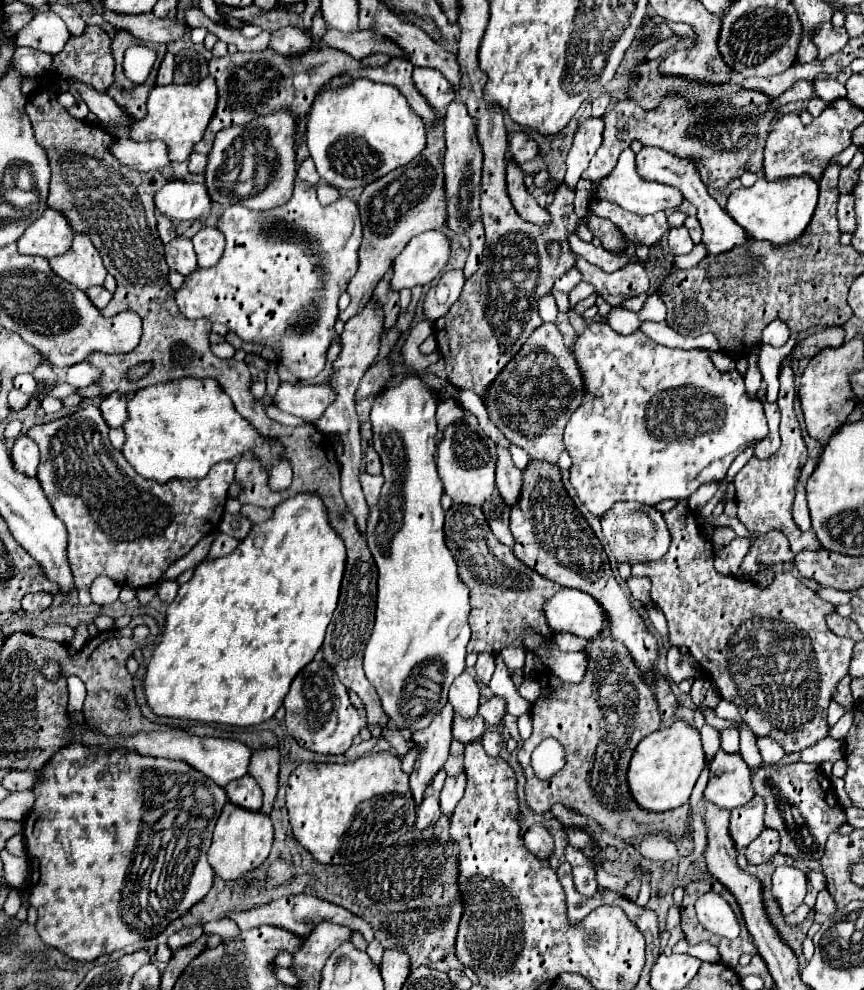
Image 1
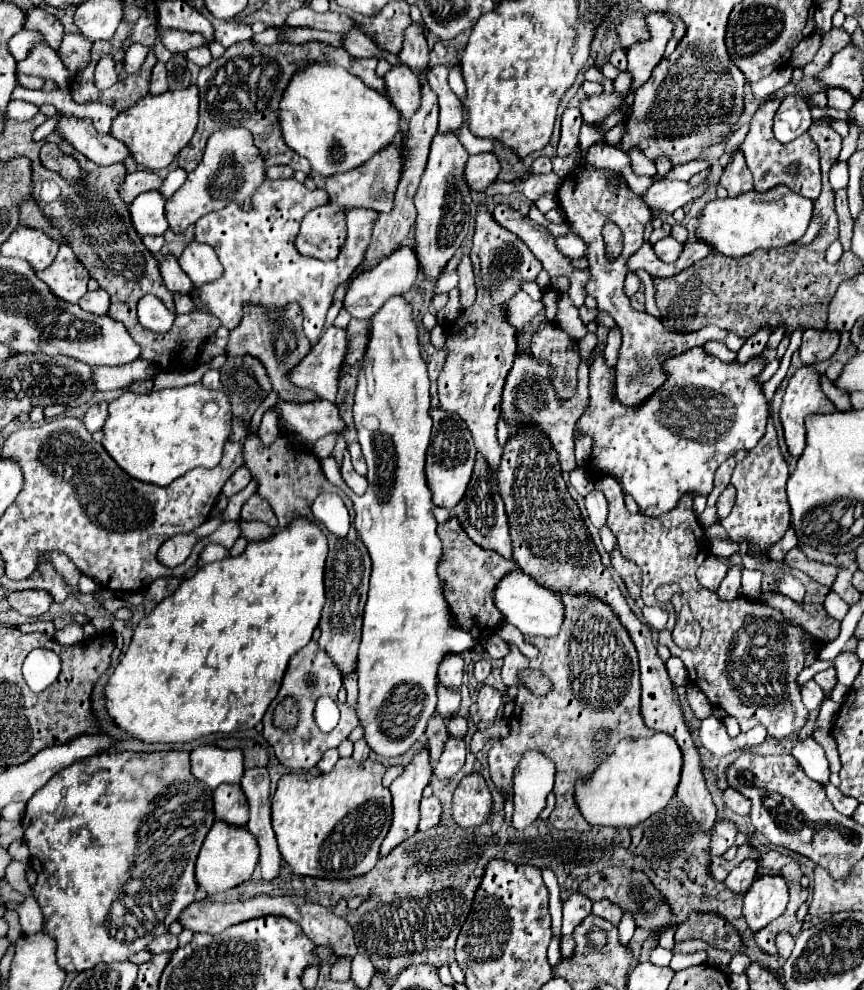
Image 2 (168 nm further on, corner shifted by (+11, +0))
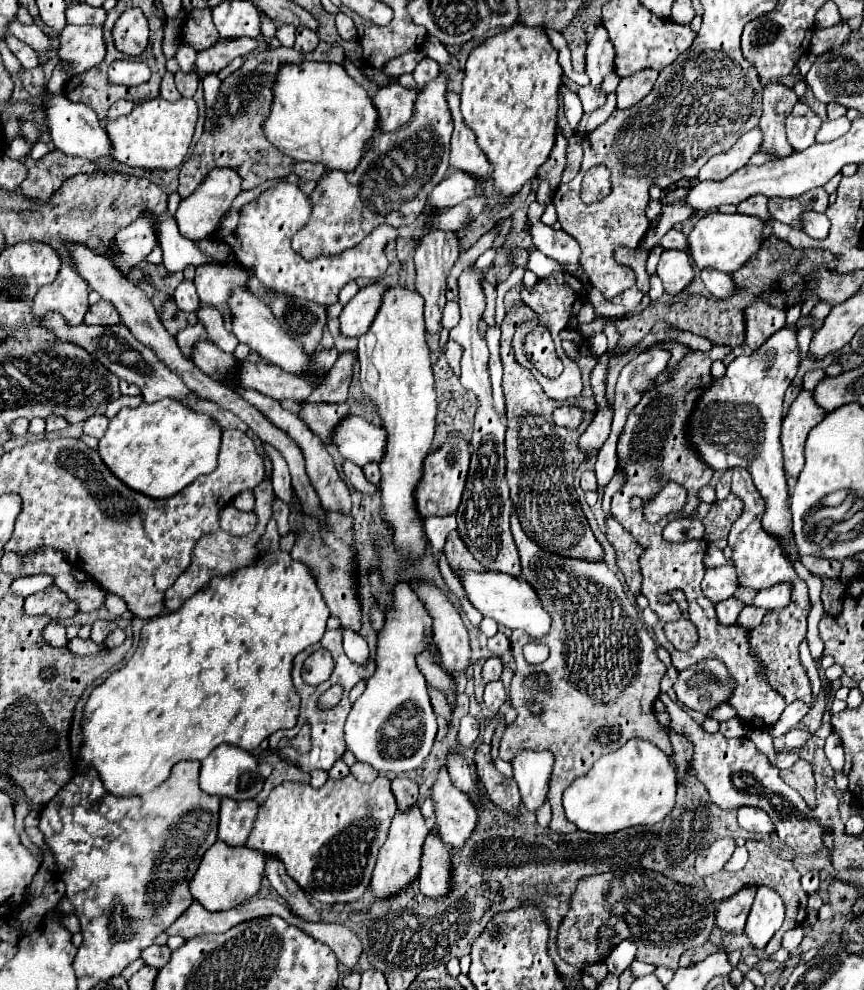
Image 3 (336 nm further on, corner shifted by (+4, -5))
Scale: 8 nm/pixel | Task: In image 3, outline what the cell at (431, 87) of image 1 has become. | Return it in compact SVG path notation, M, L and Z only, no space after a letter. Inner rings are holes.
M393 81L377 91L373 105L379 109L379 129L395 131L411 119L415 109L417 89L407 89L399 81Z

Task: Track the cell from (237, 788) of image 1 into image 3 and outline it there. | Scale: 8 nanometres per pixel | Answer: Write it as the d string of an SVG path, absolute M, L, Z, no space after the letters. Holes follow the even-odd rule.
M221 799L221 819L219 819L219 839L227 845L245 845L251 835L259 803L255 799L235 801Z

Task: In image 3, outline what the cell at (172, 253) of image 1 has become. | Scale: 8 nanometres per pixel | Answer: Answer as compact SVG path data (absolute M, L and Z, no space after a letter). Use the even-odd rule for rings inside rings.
M183 279L179 283L179 287L175 289L175 303L181 311L189 311L189 313L195 313L199 309L199 297L197 297L197 291L195 291L195 285L193 281L187 281Z

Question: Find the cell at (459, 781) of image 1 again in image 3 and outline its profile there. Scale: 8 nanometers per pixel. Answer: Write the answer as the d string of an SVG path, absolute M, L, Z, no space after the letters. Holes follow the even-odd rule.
M465 715L461 719L461 725L459 725L457 745L463 747L463 749L467 749L467 747L471 747L475 743L477 735L479 735L479 721L475 717L471 717L471 715Z

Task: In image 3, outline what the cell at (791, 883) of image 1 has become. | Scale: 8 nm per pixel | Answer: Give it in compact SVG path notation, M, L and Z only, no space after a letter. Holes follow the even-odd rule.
M759 887L745 925L745 933L751 945L763 949L775 935L775 931L781 927L783 919L785 919L785 905L779 893L775 893L775 889Z

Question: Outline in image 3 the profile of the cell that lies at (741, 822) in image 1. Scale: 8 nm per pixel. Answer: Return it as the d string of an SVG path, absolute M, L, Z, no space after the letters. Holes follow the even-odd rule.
M731 837L717 839L713 845L709 845L695 861L695 871L701 877L707 877L711 873L717 873L723 869L723 865L731 859L735 851L735 841Z

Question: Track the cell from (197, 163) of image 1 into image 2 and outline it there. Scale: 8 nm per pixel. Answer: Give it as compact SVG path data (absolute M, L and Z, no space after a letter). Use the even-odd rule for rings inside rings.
M176 168L176 170L172 170L168 176L166 176L166 180L164 180L164 184L160 186L160 194L164 196L164 198L170 198L182 184L184 184L184 180L186 180L186 172L182 170L182 168Z

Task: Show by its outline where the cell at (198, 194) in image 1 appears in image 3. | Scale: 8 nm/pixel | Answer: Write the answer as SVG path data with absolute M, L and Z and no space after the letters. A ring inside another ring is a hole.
M139 215L137 221L117 231L113 245L115 245L115 251L119 251L119 255L113 257L113 263L121 273L125 273L133 265L139 265L157 245L155 225L151 225L147 217Z

